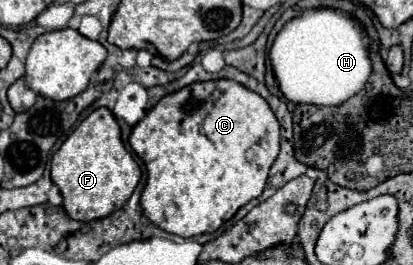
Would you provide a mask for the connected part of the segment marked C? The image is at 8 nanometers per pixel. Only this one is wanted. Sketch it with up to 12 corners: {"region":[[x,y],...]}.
{"region":[[230,79],[132,127],[144,215],[214,233],[262,195],[270,105]]}

